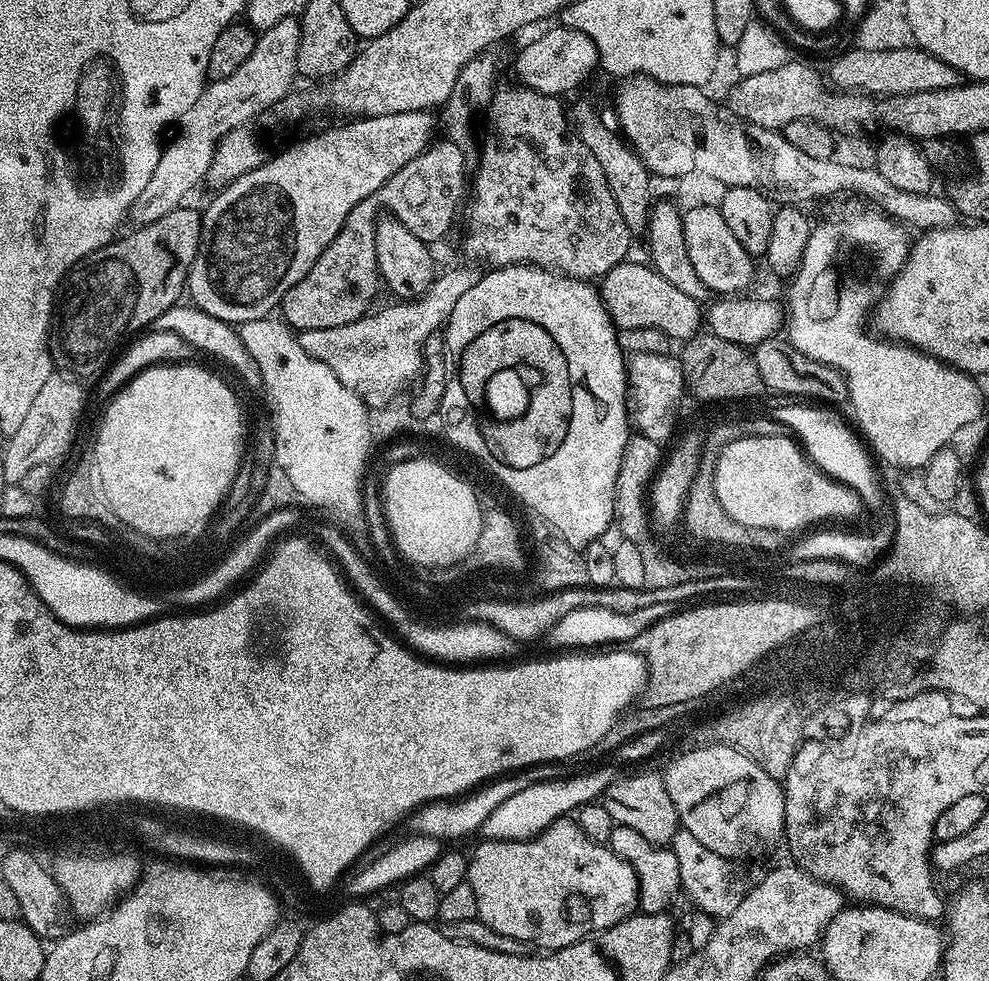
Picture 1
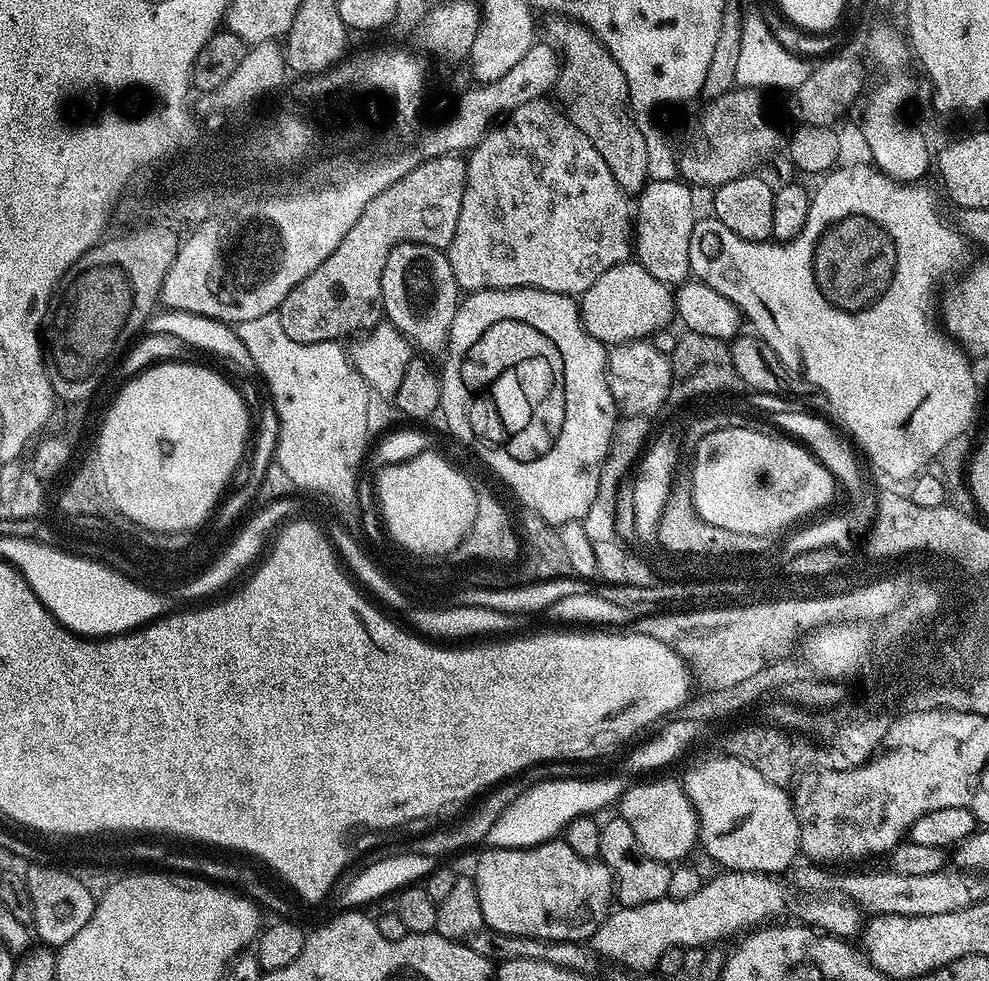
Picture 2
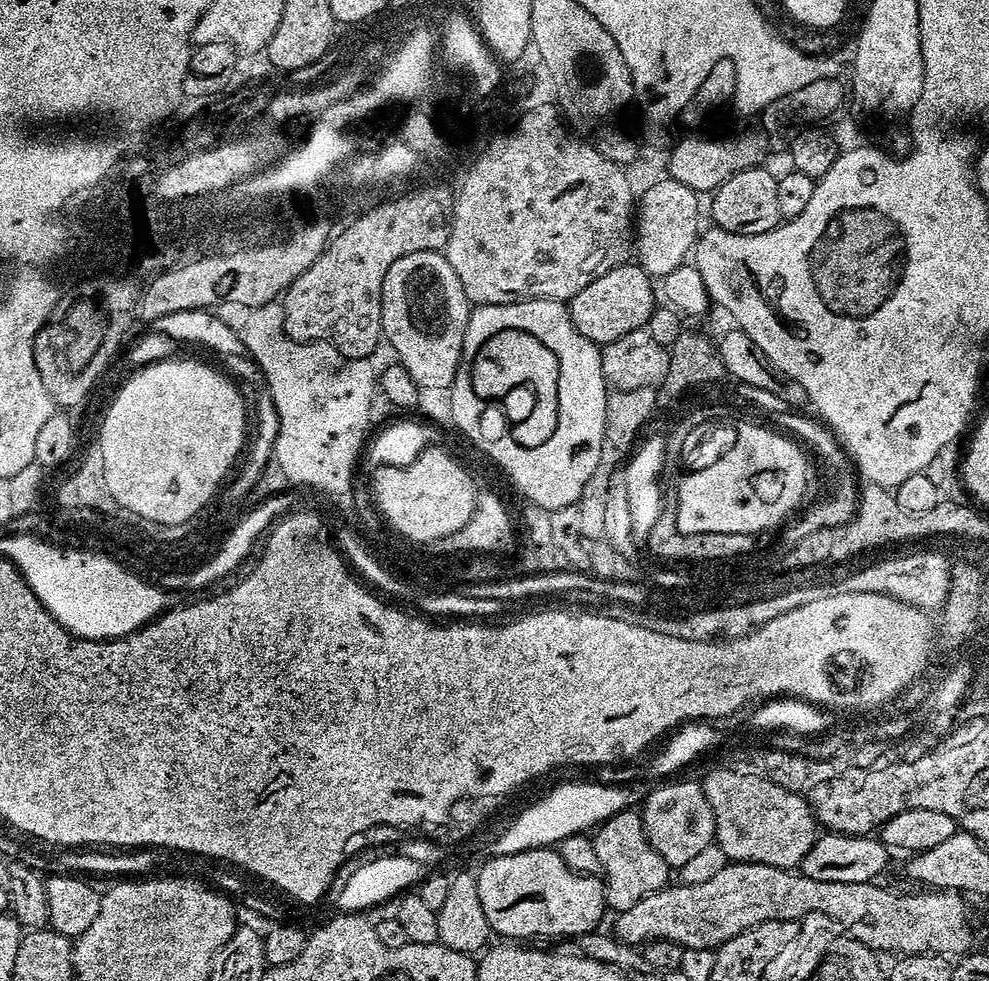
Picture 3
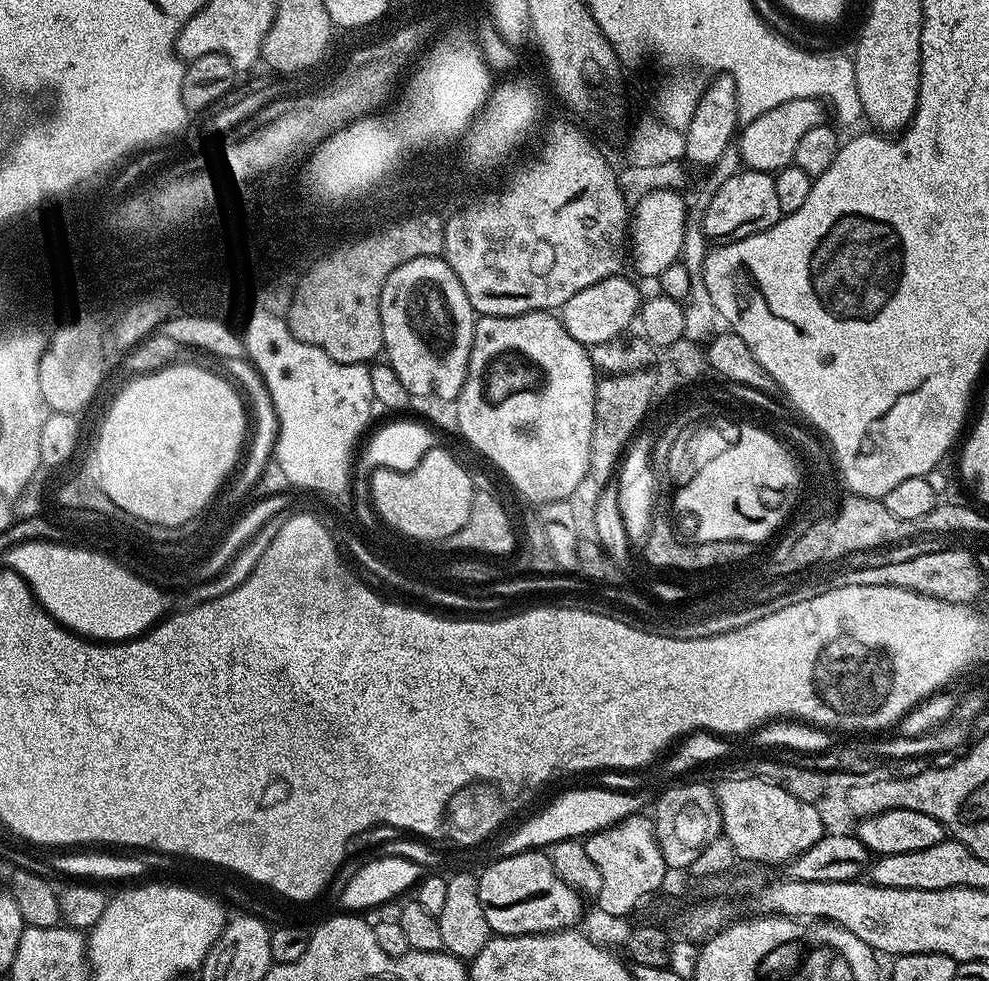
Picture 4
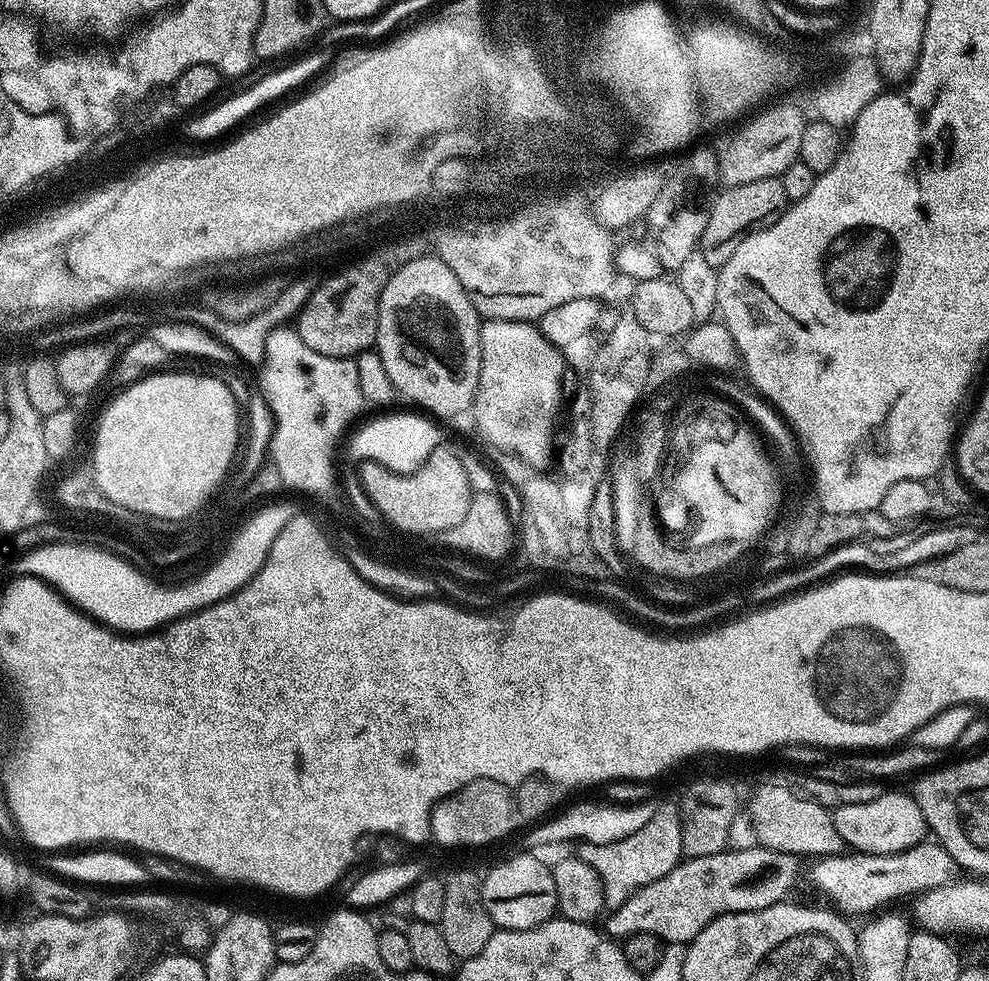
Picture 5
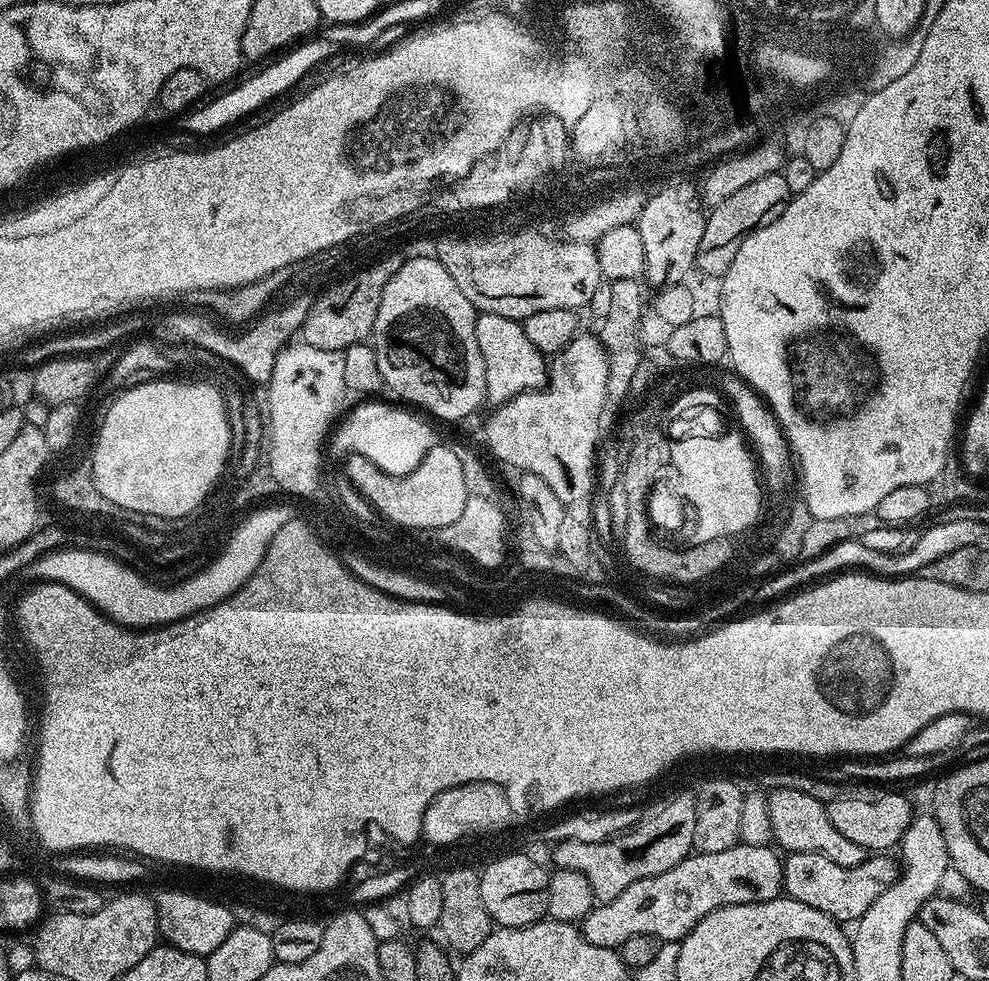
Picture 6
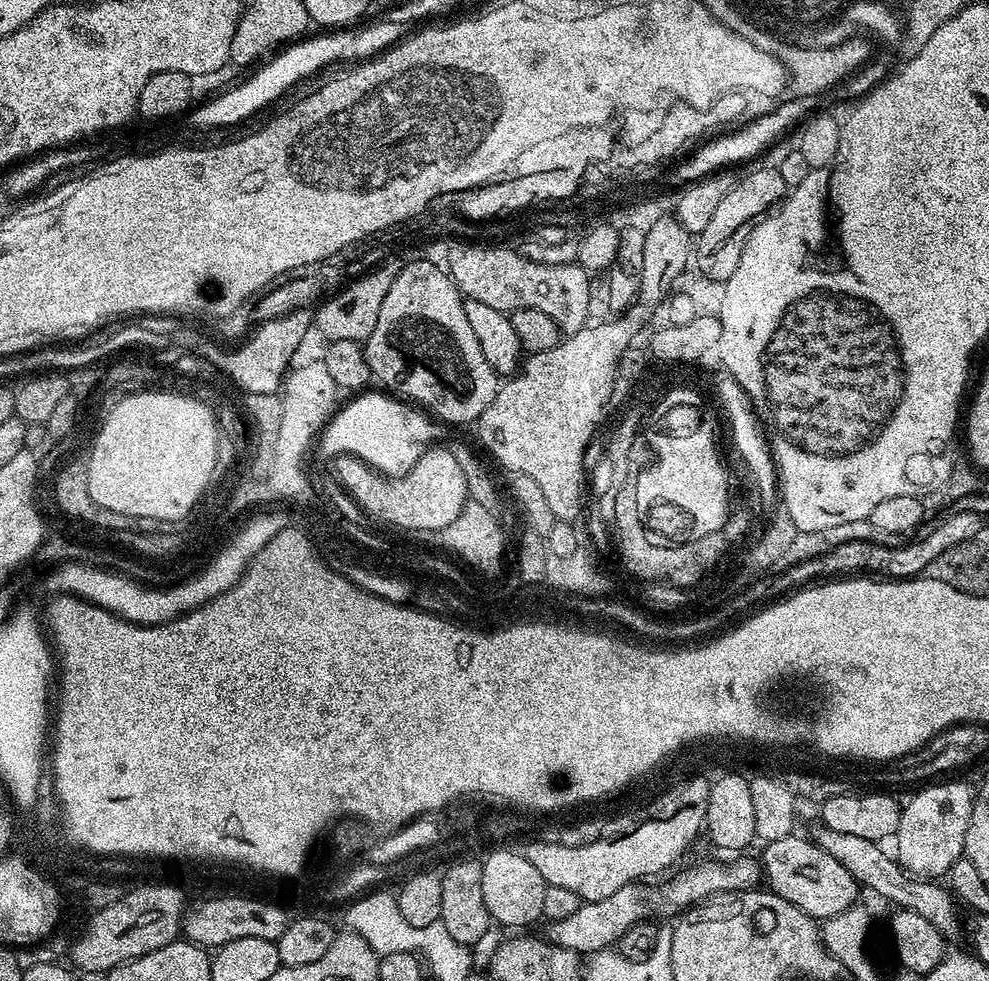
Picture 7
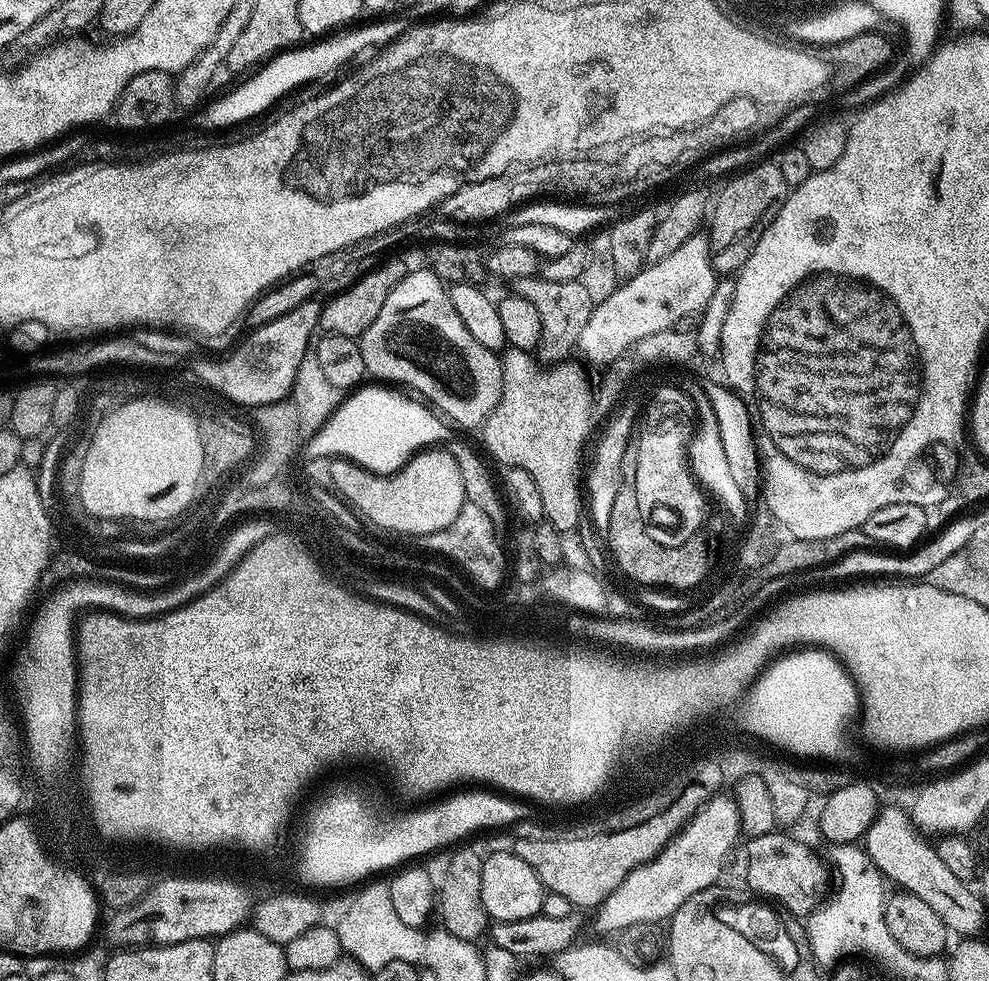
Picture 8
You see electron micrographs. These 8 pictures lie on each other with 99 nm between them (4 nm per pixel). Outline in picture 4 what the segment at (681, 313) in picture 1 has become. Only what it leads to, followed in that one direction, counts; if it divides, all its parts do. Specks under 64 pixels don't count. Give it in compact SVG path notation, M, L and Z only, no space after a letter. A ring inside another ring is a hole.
M624 274L608 276L605 280L594 282L586 286L584 290L578 291L572 298L563 304L558 315L564 329L579 344L591 346L601 344L607 340L615 340L621 335L620 332L628 323L637 319L641 309L642 295L636 289L632 280L627 280Z

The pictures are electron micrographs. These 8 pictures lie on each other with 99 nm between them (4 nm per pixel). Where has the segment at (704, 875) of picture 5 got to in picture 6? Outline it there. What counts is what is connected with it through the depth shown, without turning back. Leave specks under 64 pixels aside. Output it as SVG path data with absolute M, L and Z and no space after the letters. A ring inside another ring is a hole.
M737 842L730 850L717 852L696 852L689 854L685 860L678 862L666 874L658 874L654 878L642 878L642 882L634 882L626 886L618 898L605 904L597 903L595 908L586 914L582 921L584 940L594 946L606 946L619 949L626 938L634 934L650 934L657 936L661 942L679 942L706 914L718 910L722 906L735 904L757 904L777 899L784 892L784 862L781 853L769 845L750 846Z

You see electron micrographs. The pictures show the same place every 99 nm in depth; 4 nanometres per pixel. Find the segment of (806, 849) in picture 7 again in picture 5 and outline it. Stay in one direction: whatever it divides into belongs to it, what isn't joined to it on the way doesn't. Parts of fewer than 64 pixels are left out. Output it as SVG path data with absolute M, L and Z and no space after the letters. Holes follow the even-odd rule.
M925 842L898 854L852 852L817 859L813 863L816 865L812 868L812 880L816 883L817 890L829 896L833 900L831 903L841 913L875 913L880 910L875 908L880 908L891 900L900 900L903 896L912 898L942 886L946 882L944 864L952 863L952 855L939 842Z

